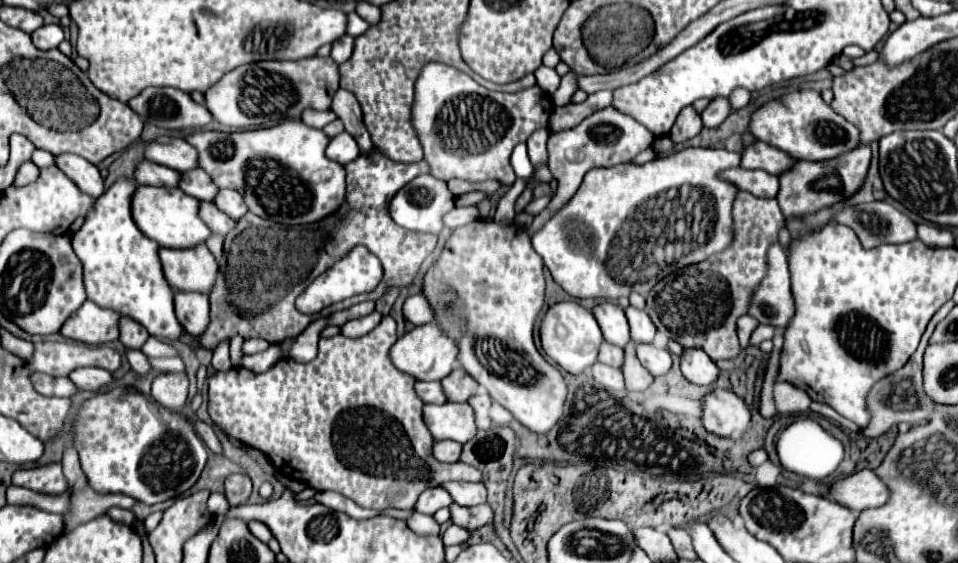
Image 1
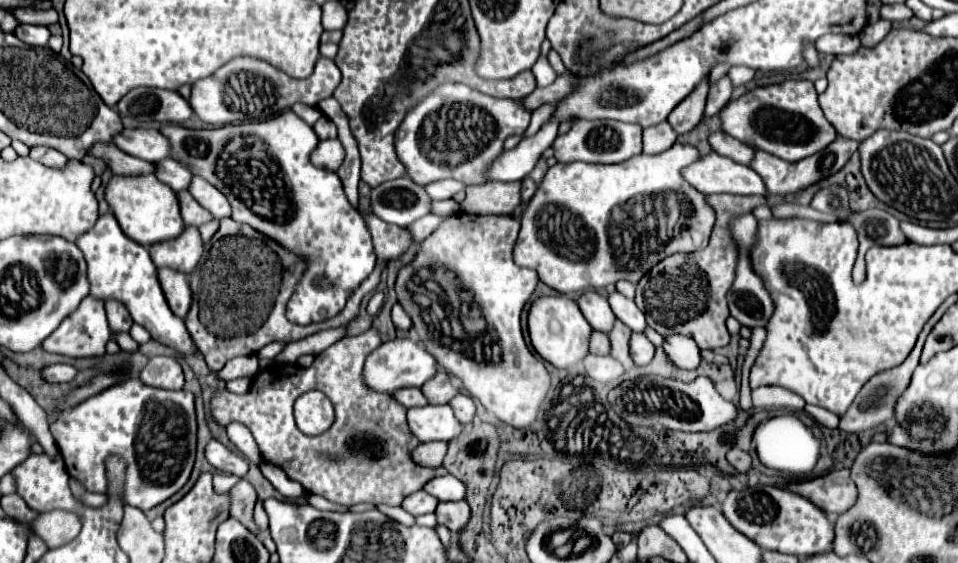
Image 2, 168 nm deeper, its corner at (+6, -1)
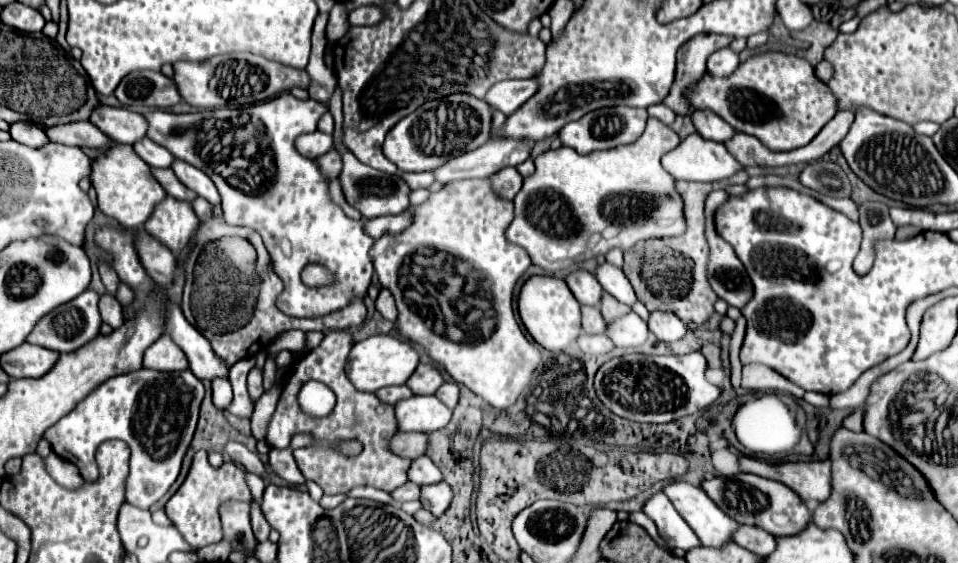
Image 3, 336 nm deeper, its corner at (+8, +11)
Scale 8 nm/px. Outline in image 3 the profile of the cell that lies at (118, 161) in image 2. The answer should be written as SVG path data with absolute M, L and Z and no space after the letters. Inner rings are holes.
M69 122L61 126L45 128L45 134L51 142L67 146L89 146L89 148L107 148L109 138L91 122Z

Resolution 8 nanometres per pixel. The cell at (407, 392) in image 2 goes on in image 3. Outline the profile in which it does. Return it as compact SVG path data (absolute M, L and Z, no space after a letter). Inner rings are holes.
M403 384L403 386L389 386L389 388L381 388L375 392L379 400L383 400L385 404L395 404L399 400L405 400L405 398L411 398L413 392Z

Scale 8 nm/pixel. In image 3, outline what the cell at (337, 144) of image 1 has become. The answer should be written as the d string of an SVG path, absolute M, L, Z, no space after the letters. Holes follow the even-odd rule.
M311 132L311 134L301 134L295 140L295 148L301 156L305 158L317 158L325 152L329 152L329 148L333 146L333 136L323 134L323 132Z

